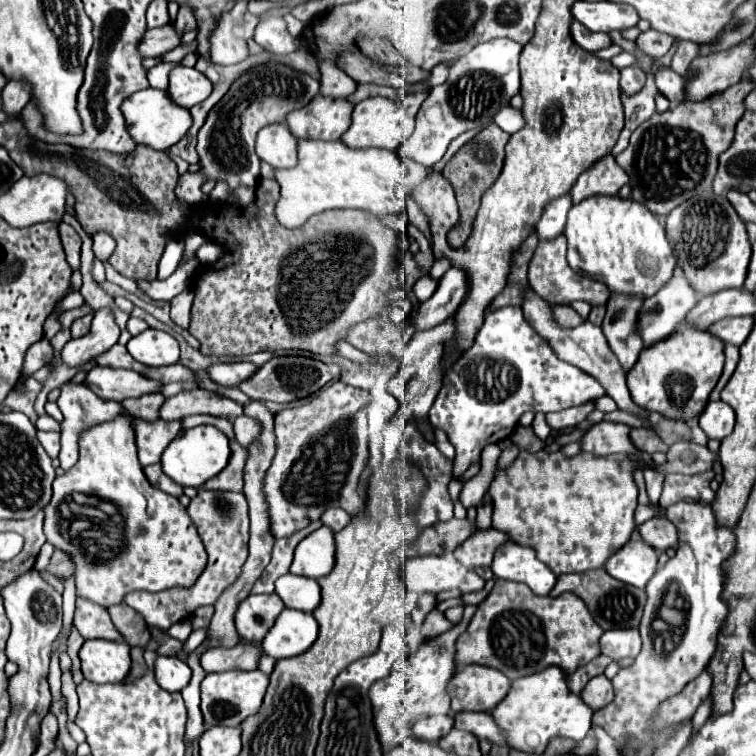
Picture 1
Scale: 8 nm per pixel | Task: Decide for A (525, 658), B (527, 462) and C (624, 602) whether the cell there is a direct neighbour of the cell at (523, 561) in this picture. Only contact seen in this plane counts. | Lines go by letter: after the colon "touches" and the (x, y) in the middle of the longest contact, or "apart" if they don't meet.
A: touches (524, 584)
B: touches (536, 556)
C: touches (553, 586)

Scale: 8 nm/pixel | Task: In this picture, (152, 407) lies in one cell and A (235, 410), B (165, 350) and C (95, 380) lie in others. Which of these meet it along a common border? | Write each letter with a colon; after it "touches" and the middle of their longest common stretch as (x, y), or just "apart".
A: touches (160, 407)
B: apart
C: touches (140, 395)

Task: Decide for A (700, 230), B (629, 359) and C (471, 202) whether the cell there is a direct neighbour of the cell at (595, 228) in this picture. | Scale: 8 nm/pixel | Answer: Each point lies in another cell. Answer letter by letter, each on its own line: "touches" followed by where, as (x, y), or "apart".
A: touches (671, 245)
B: touches (627, 296)
C: apart

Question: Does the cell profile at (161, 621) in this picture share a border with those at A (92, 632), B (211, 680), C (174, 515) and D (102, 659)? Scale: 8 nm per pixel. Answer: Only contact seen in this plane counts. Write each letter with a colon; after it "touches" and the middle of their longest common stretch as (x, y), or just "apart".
A: apart
B: apart
C: touches (200, 573)
D: apart

